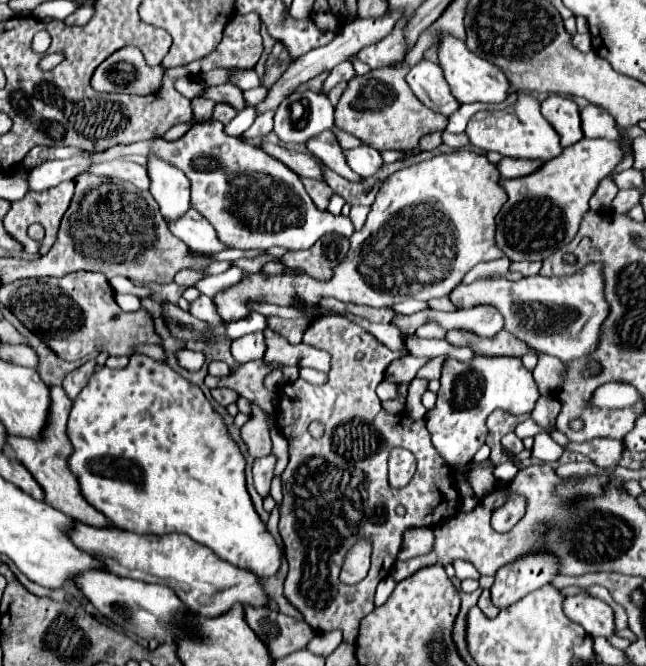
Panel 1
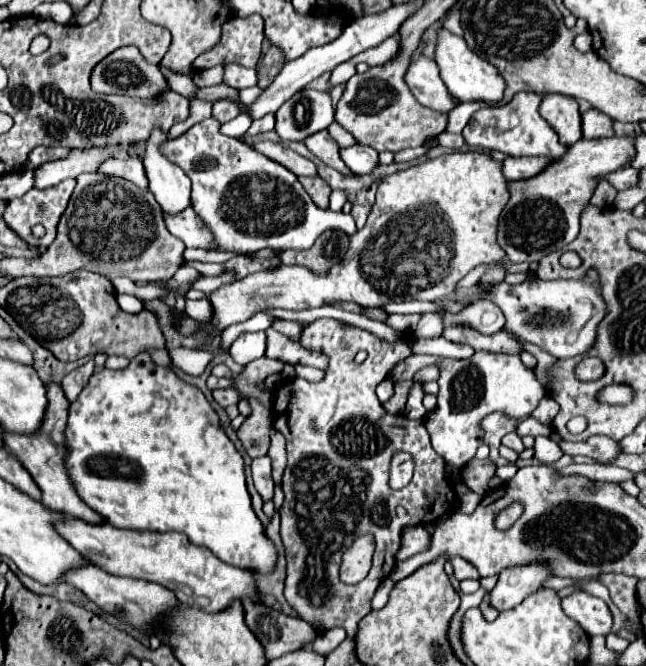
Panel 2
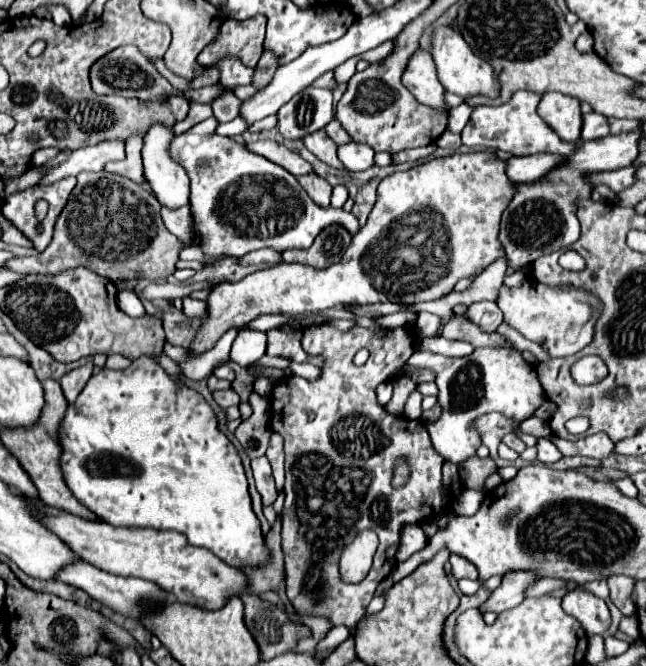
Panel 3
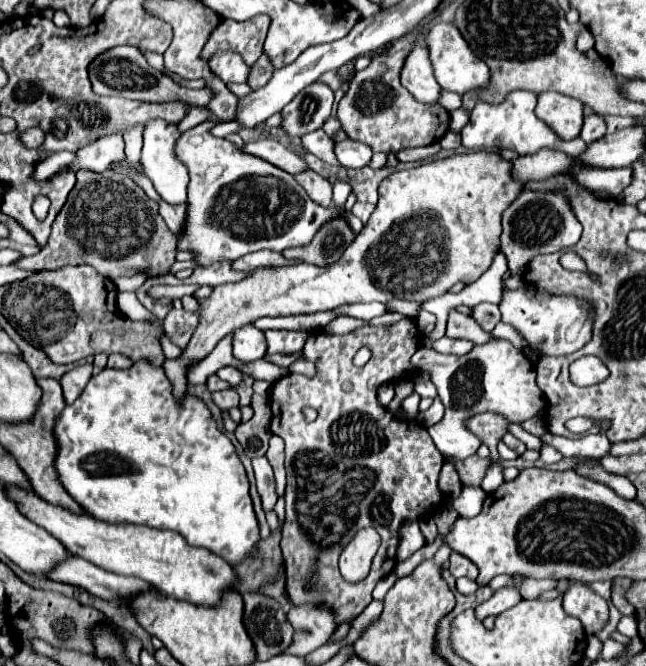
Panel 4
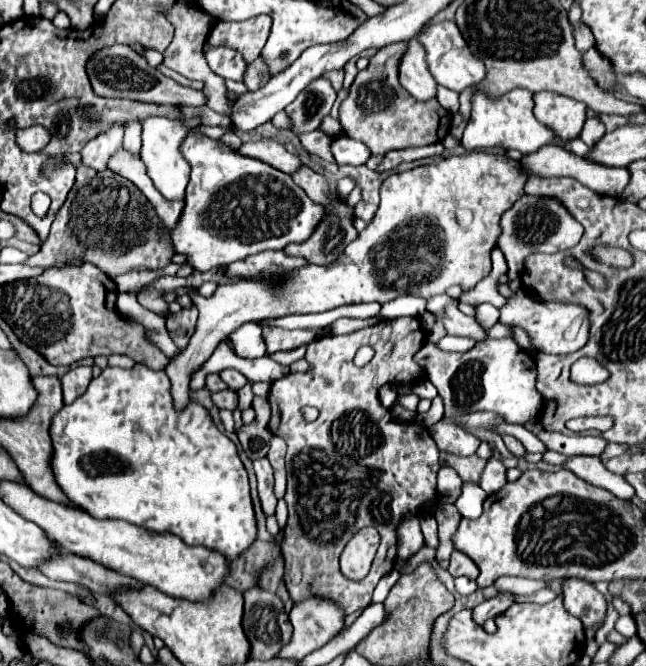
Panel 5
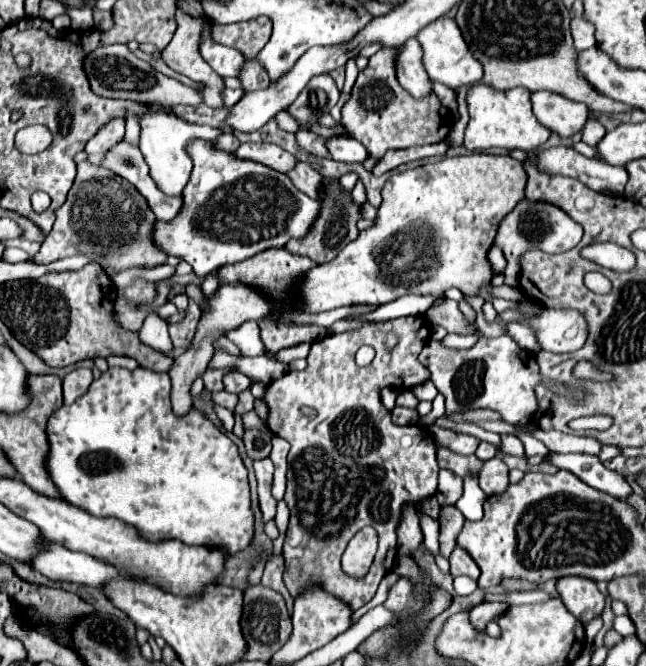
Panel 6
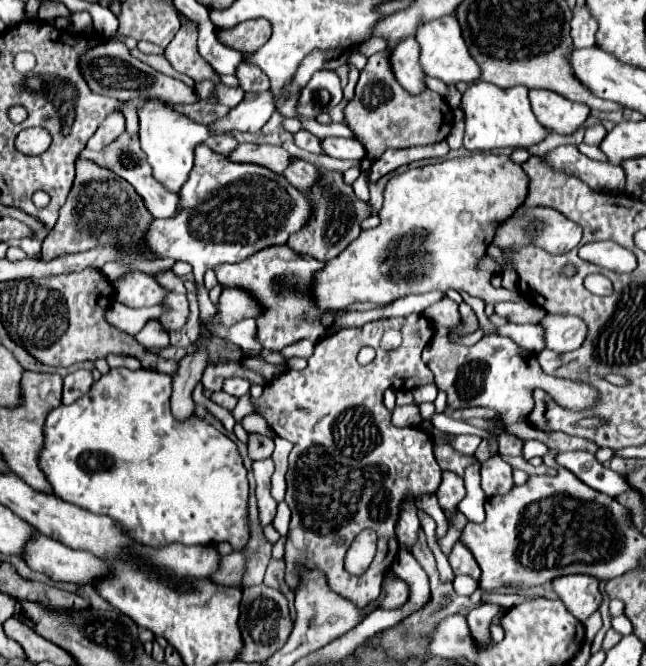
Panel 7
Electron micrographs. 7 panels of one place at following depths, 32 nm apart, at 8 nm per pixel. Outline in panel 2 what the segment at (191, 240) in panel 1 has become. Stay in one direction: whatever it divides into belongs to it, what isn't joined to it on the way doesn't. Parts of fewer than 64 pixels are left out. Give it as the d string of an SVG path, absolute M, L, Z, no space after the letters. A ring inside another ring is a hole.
M186 208L178 216L164 216L164 220L170 234L180 238L188 248L202 248L202 250L218 248L212 230L200 220L200 216L192 208Z

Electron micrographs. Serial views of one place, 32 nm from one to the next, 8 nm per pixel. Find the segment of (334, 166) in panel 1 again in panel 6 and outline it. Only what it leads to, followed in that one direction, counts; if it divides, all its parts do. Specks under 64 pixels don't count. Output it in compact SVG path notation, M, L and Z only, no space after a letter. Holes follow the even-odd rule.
M296 132L296 140L298 144L310 152L312 156L318 156L318 158L330 158L330 152L326 148L326 138L316 134L316 132Z

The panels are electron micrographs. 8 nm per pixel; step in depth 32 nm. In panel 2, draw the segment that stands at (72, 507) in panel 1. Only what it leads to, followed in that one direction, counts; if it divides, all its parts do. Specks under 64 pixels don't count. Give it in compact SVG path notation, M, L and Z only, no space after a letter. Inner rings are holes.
M50 382L50 384L46 384L46 388L48 388L48 412L44 416L44 424L40 426L40 432L36 432L36 436L12 436L10 432L6 432L4 444L8 446L8 450L14 450L14 456L20 460L20 464L30 472L34 482L40 486L42 502L48 508L58 510L66 516L74 516L88 524L104 524L106 520L100 514L96 514L96 510L92 510L84 500L80 500L80 496L74 488L74 482L68 476L68 470L64 464L64 458L68 454L68 446L64 440L64 428L66 428L70 402L58 384Z

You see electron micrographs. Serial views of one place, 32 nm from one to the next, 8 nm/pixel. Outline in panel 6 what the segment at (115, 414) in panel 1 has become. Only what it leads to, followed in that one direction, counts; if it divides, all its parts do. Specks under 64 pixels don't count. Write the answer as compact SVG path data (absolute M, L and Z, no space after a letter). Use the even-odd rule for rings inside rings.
M138 366L136 370L126 370L126 368L108 368L98 380L94 380L84 396L80 396L74 404L62 406L56 410L48 422L48 442L50 442L50 454L46 458L46 468L50 472L50 478L54 480L56 488L68 500L70 504L94 514L94 516L110 516L124 520L132 526L136 526L148 540L160 540L160 538L178 538L184 544L192 546L208 546L208 548L218 548L224 550L228 556L244 550L250 546L252 536L254 536L254 514L250 508L250 488L248 488L248 476L246 468L242 464L242 458L238 454L236 444L222 434L198 408L188 410L184 416L176 416L172 412L170 404L170 378L166 372L152 372L148 368Z

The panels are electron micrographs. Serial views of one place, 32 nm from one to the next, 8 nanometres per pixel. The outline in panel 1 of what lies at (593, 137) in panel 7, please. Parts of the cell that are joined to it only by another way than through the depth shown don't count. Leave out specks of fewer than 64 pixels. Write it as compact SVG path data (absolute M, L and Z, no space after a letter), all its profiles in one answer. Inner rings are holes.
M588 104L586 108L580 110L580 118L582 118L582 130L586 138L618 140L620 134L616 128L616 120L608 110L596 104Z

